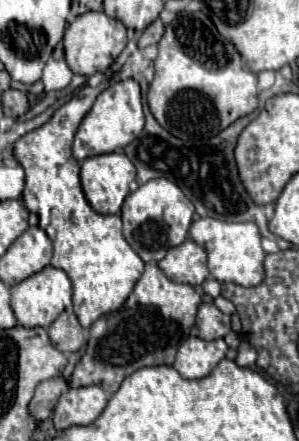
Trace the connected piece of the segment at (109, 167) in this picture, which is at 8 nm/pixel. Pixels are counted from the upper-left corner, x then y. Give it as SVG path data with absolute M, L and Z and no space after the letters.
M123 152L91 156L81 164L83 194L99 214L119 214L133 180L135 166Z

